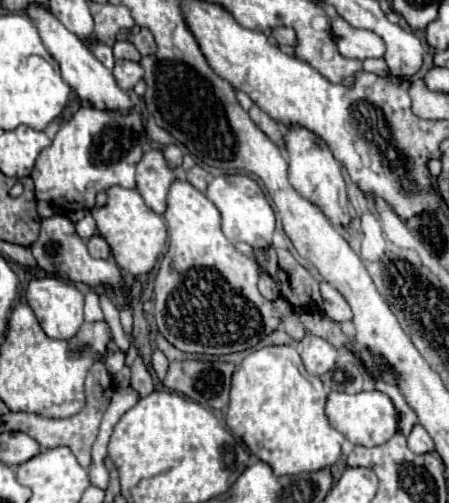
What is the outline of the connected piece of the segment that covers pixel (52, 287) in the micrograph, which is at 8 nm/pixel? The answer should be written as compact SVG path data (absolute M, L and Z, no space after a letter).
M43 277L43 279L33 279L27 287L27 303L33 309L39 325L43 327L45 335L51 339L69 339L75 337L79 327L83 325L83 295L77 291L75 285L65 283L63 279L57 277Z

